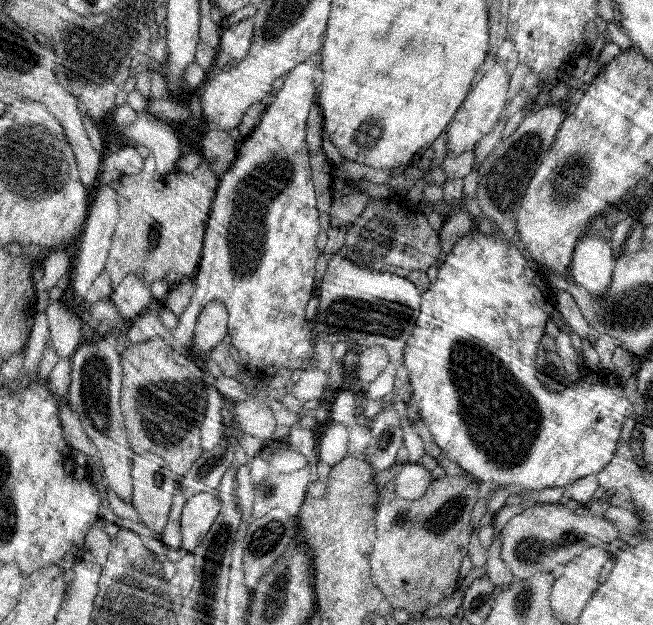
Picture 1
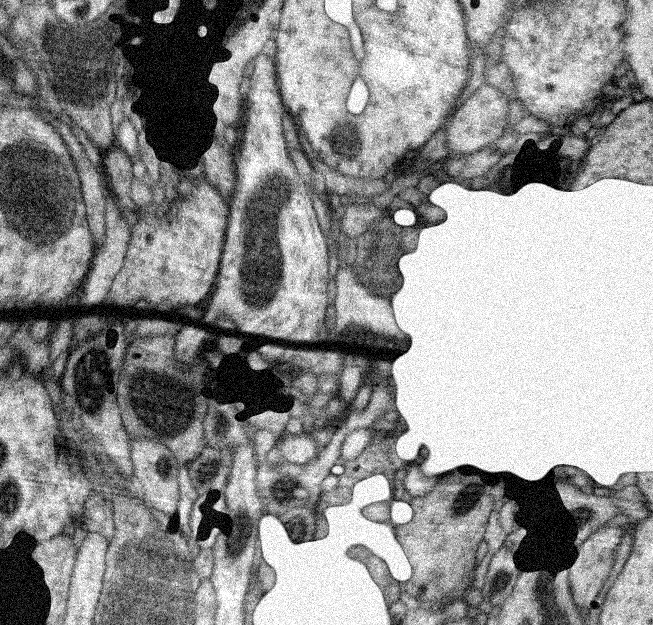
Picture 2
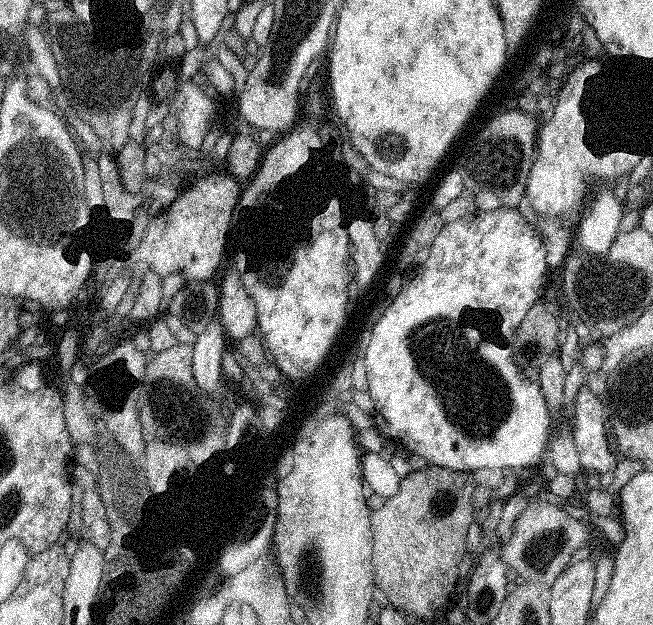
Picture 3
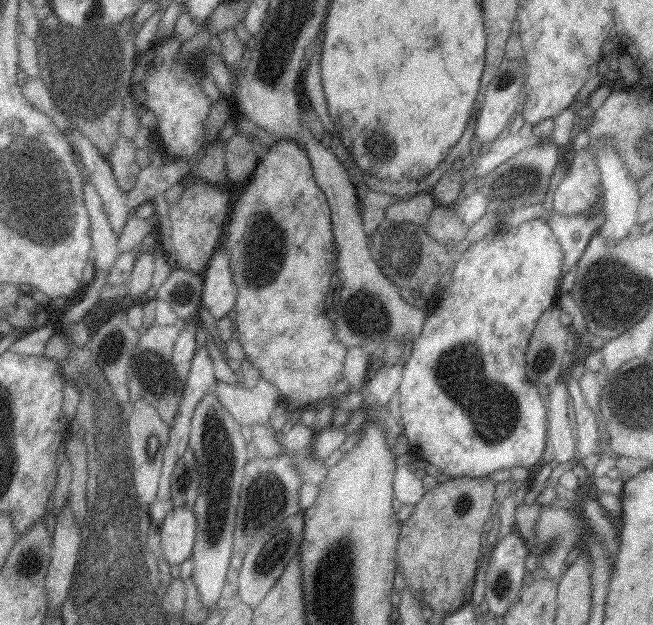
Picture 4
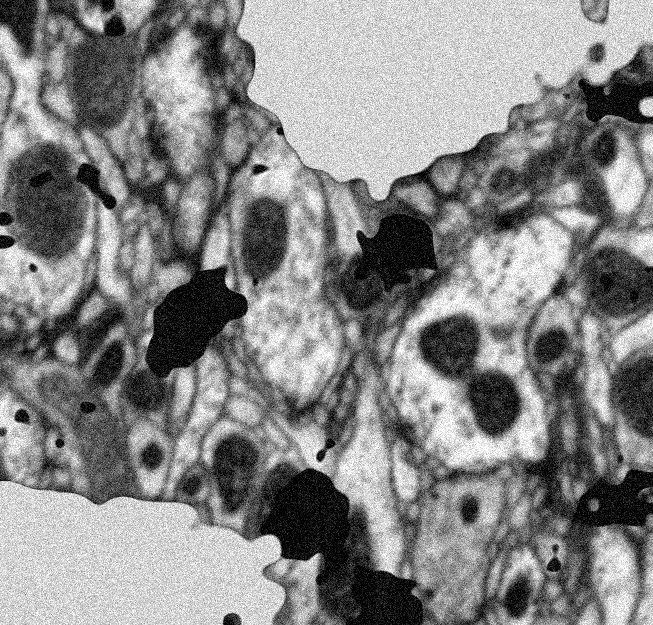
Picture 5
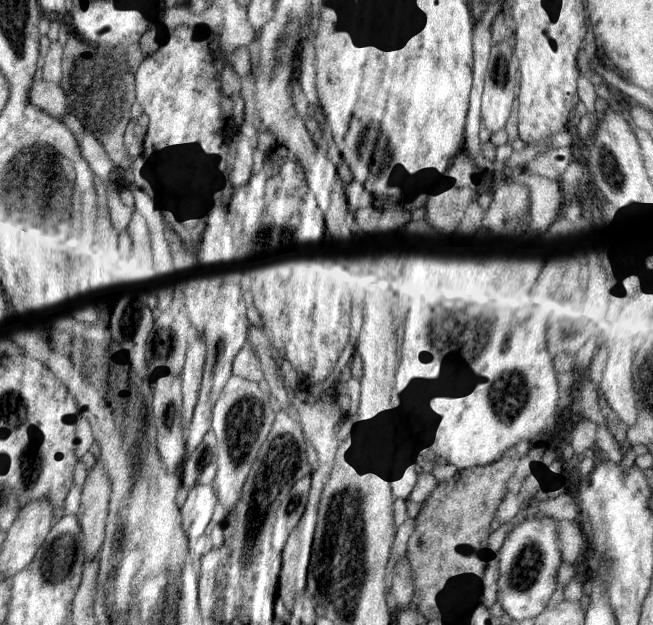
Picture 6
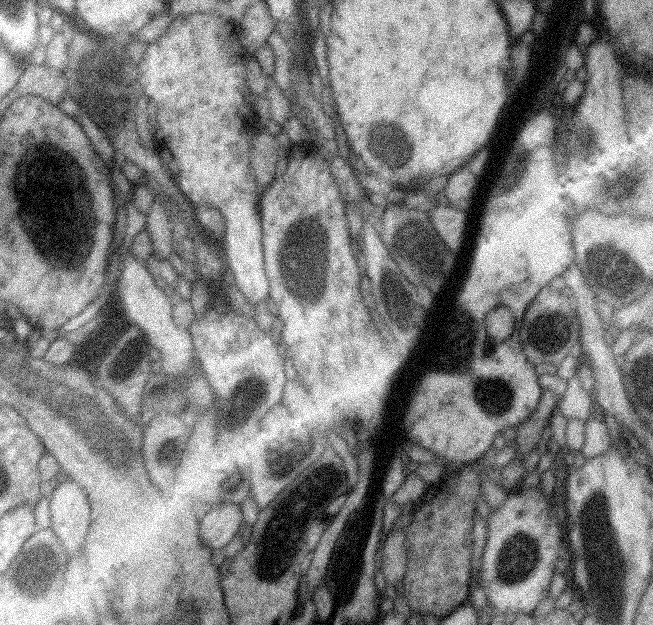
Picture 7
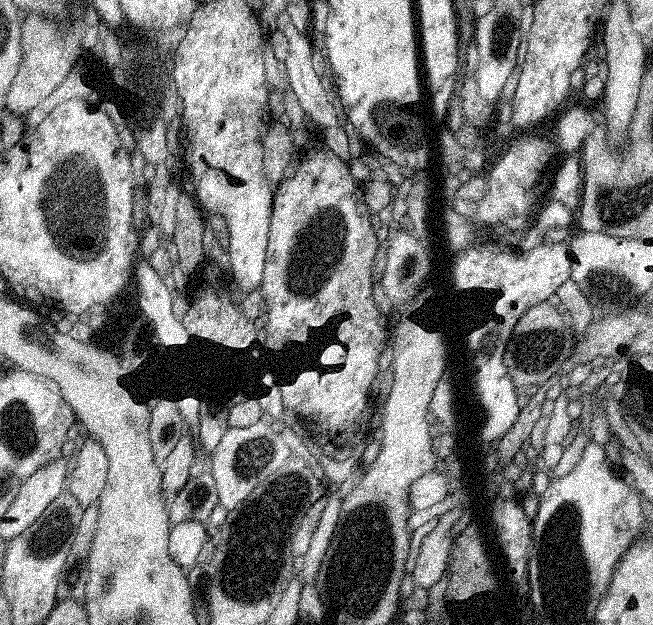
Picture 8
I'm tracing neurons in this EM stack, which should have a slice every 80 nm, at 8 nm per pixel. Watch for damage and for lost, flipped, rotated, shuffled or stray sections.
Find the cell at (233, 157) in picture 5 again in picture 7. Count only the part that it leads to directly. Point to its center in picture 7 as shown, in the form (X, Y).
(266, 159)

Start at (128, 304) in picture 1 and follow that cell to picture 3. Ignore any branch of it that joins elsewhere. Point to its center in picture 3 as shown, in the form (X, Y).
(151, 293)

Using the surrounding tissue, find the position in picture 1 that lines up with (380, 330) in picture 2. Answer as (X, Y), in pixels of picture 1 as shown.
(373, 294)

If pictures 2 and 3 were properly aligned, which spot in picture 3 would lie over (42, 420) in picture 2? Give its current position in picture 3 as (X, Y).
(56, 429)

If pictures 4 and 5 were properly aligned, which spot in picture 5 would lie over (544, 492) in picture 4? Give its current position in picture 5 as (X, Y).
(553, 505)

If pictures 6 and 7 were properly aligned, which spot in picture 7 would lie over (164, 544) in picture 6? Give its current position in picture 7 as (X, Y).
(178, 547)

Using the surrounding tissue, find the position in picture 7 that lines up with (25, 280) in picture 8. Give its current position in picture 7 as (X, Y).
(10, 293)

